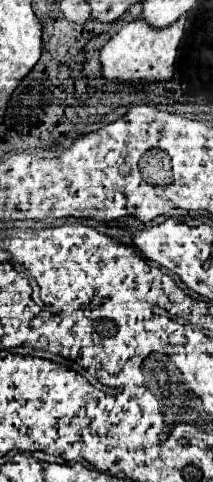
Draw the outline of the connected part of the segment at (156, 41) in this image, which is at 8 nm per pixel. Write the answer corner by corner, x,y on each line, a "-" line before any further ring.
185,16
165,28
149,26
143,18
127,22
103,48
101,48
101,66
103,76
109,80
171,80
175,70
177,48
183,36

